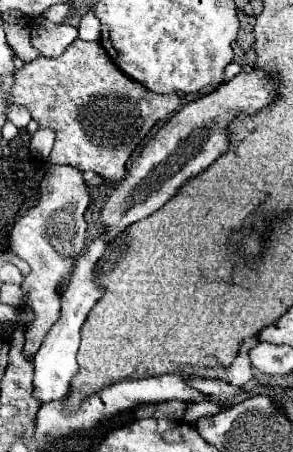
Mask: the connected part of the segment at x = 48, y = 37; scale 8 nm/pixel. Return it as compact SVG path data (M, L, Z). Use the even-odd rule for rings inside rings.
M45 16L31 22L31 46L41 56L61 56L65 48L77 38L77 28L69 24L55 24Z

